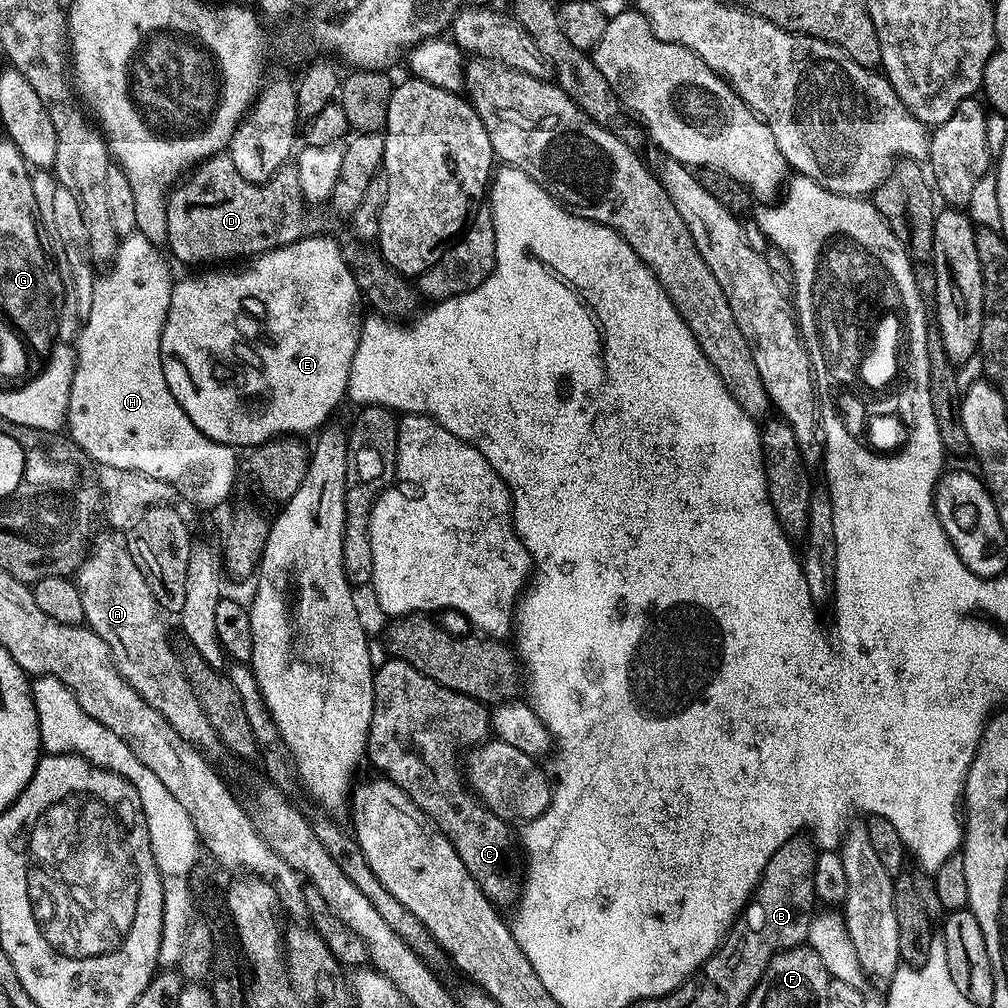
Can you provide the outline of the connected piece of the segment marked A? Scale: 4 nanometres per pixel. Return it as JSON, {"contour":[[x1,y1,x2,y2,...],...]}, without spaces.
{"contour":[[100,544,85,555,74,572,78,594,82,594,84,624,91,628,106,646,122,678,140,697,179,734,186,743,209,761,216,762,222,753,218,734,210,726,210,718,202,710,192,683,188,681,185,661,180,660,172,640,168,637,165,617,147,584,147,576,132,561,127,547]]}

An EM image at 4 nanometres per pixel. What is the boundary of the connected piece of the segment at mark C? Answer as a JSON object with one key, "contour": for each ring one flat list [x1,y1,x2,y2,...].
{"contour":[[388,658,384,665,375,669,373,678,373,718,368,731,367,759,392,783,398,785,408,797,423,811,440,833,454,846,462,866,470,870,470,878,478,882,482,894,495,904,497,909,505,910,519,905,524,895,526,860,518,847,518,836,512,833,513,825,498,818,486,807,483,800,466,783,466,772,460,769,460,755,480,748,490,736,490,712,480,701,466,694,458,694,414,670,405,660]]}

